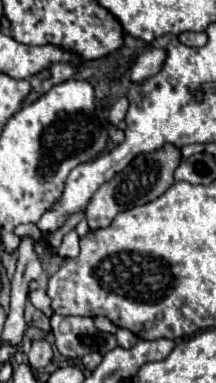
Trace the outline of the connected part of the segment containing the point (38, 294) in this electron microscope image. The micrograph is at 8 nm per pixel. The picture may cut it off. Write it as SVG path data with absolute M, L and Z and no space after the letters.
M36 289L36 291L30 291L28 299L32 301L32 305L34 305L36 309L44 311L48 317L52 315L52 309L50 309L50 299L48 299L48 295L46 295L46 291L44 291L44 289Z

